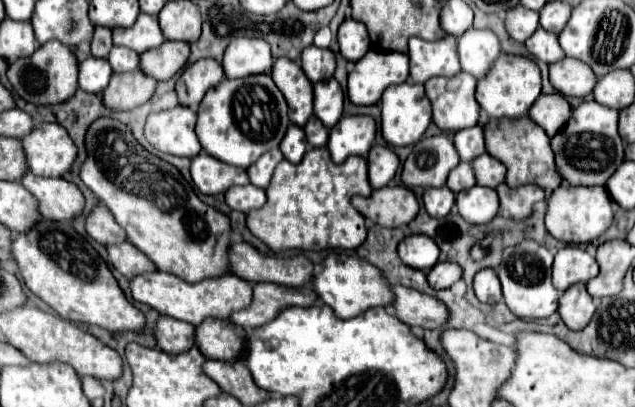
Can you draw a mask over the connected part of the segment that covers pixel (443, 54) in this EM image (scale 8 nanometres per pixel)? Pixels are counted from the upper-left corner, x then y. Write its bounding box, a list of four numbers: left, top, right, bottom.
[409,36,461,84]

